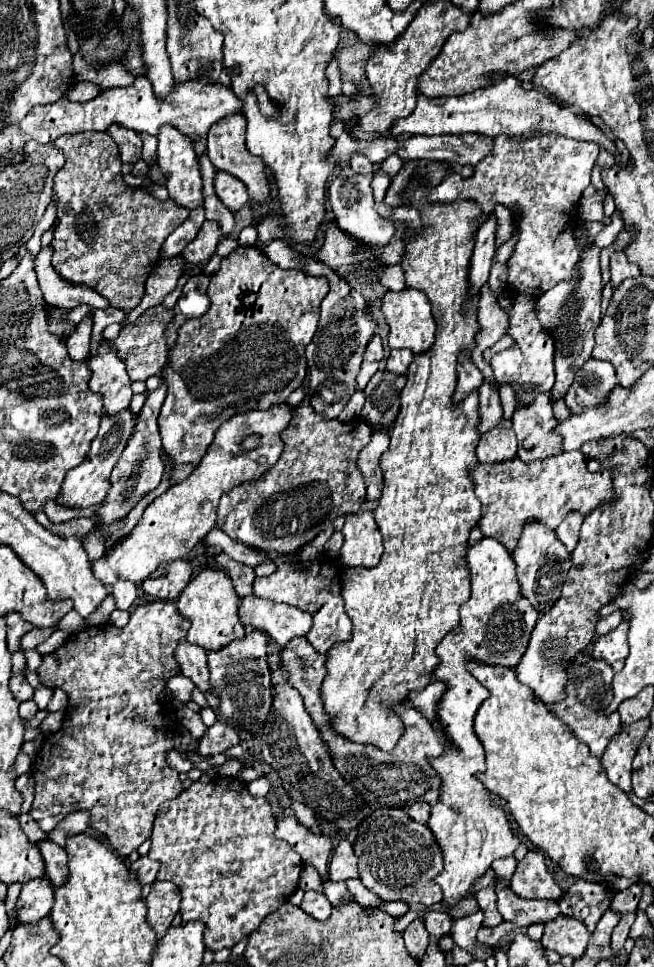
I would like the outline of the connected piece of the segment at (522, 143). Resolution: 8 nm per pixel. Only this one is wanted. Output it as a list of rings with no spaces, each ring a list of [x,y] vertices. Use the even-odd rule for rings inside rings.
[[[534,134],[534,138],[494,138],[494,146],[490,154],[474,166],[472,176],[464,178],[462,174],[450,174],[442,184],[430,190],[430,202],[456,202],[458,198],[470,198],[480,204],[482,214],[478,216],[478,226],[486,222],[488,216],[494,214],[498,204],[514,210],[518,208],[518,240],[514,246],[512,256],[508,258],[508,278],[506,290],[510,292],[514,304],[508,312],[508,336],[514,340],[514,346],[498,352],[492,356],[490,366],[494,370],[494,378],[498,384],[510,384],[514,392],[520,392],[520,402],[532,402],[532,392],[550,392],[554,386],[554,338],[536,318],[536,300],[542,296],[544,290],[550,290],[562,280],[570,280],[578,274],[578,262],[582,260],[582,250],[576,242],[576,228],[580,226],[578,206],[582,192],[590,184],[590,174],[596,164],[600,146],[596,142],[578,142],[572,138],[562,138],[556,134]]]

